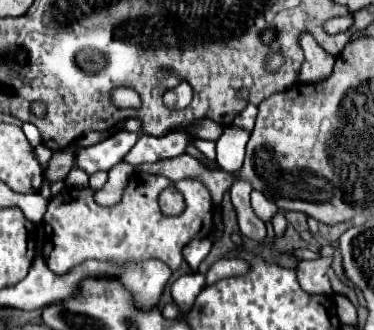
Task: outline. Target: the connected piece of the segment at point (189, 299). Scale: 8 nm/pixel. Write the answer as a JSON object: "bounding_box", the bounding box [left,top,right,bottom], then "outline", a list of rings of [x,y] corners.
{"bounding_box":[170,273,206,313],"outline":[[[192,273],[192,275],[182,275],[178,277],[172,287],[170,287],[170,295],[174,299],[174,303],[186,313],[194,299],[198,297],[198,293],[202,291],[202,287],[206,285],[206,279],[202,273]]]}

